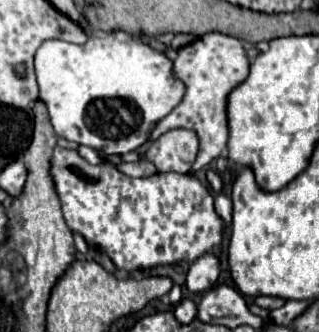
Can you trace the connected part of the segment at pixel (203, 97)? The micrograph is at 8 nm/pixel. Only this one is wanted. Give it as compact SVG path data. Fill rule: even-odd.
M209 33L181 47L179 57L175 59L175 75L187 87L185 97L165 119L161 119L161 123L157 123L157 127L153 129L153 135L149 135L149 143L137 149L139 155L145 157L147 147L165 131L185 127L185 129L193 129L199 135L199 143L201 143L199 155L191 173L209 165L213 159L217 159L227 147L227 95L247 79L247 73L249 73L247 55L245 55L245 49L241 47L241 41L237 41L235 37Z

